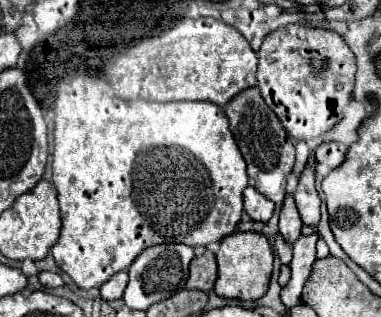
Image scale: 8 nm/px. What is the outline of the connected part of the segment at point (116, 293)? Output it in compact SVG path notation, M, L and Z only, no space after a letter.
M126 271L112 275L112 277L100 287L100 295L102 295L102 299L106 299L106 301L122 299L122 293L124 293L126 283L128 283L128 273L126 273Z

